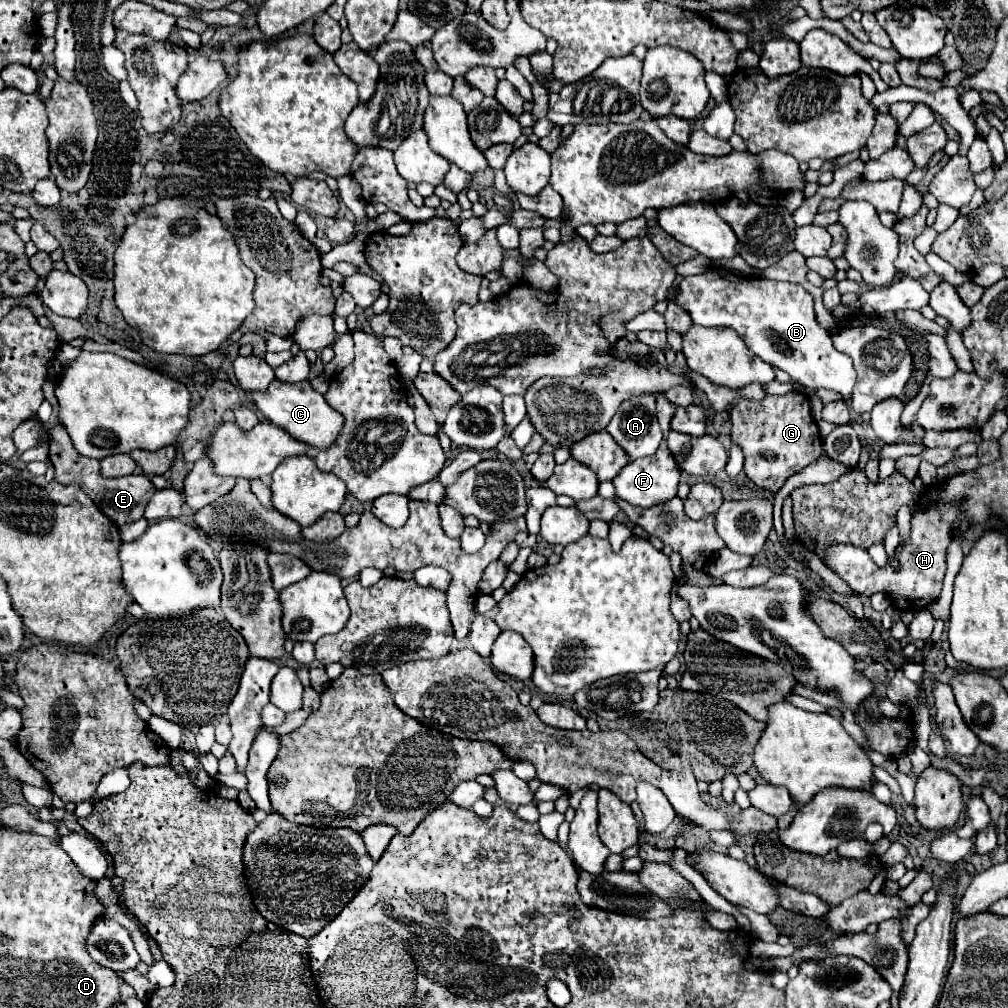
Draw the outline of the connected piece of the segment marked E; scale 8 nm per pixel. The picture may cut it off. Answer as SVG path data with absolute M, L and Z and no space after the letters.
M56 426L54 430L50 430L50 462L56 470L54 480L58 480L60 484L78 484L98 504L98 508L102 508L102 512L110 516L110 520L114 520L118 526L140 520L144 516L144 508L148 500L156 492L154 484L144 474L130 474L122 478L102 478L98 460L78 454L74 450L74 444L68 432L62 426Z

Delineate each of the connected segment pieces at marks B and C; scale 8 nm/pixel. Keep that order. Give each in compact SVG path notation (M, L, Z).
M708 268L708 272L702 272L698 276L686 276L680 282L680 294L678 304L688 310L694 324L700 326L730 326L738 332L738 336L746 342L746 346L760 356L764 362L770 362L772 366L782 368L790 378L796 382L808 386L808 388L826 388L838 392L842 398L852 396L852 388L856 384L854 366L850 364L850 358L842 352L838 352L832 346L830 334L818 326L814 308L812 308L812 294L804 290L804 286L794 282L780 282L780 280L766 280L758 276L734 276L724 270Z
M272 380L270 388L266 392L254 392L252 394L256 408L276 426L284 428L292 438L318 448L318 450L326 450L330 446L336 444L338 434L342 430L342 416L326 402L326 398L316 392L308 380L298 382L298 384L286 384L280 380Z

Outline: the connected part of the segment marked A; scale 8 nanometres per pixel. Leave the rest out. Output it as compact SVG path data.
M642 394L628 398L606 426L606 432L628 452L630 460L654 454L662 442L662 430L656 416L656 394Z

